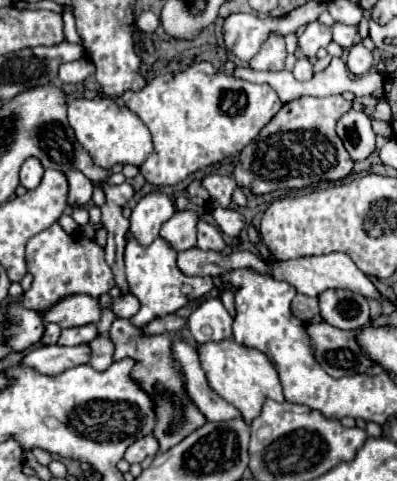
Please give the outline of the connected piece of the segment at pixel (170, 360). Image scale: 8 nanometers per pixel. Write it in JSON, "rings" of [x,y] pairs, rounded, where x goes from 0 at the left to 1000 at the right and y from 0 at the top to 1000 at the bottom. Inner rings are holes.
{"rings":[[[312,661],[287,665],[277,699],[292,719],[287,748],[338,748],[332,790],[343,790],[343,798],[353,798],[353,807],[363,807],[363,815],[373,815],[373,823],[383,823],[383,836],[393,840],[393,890],[383,894],[383,906],[398,915],[403,940],[418,940],[423,931],[443,927],[453,915],[463,915],[463,906],[519,881],[514,861],[484,840],[479,823],[469,819],[463,773],[433,740],[433,707],[423,707],[423,699],[358,699],[358,686],[332,678]]]}

